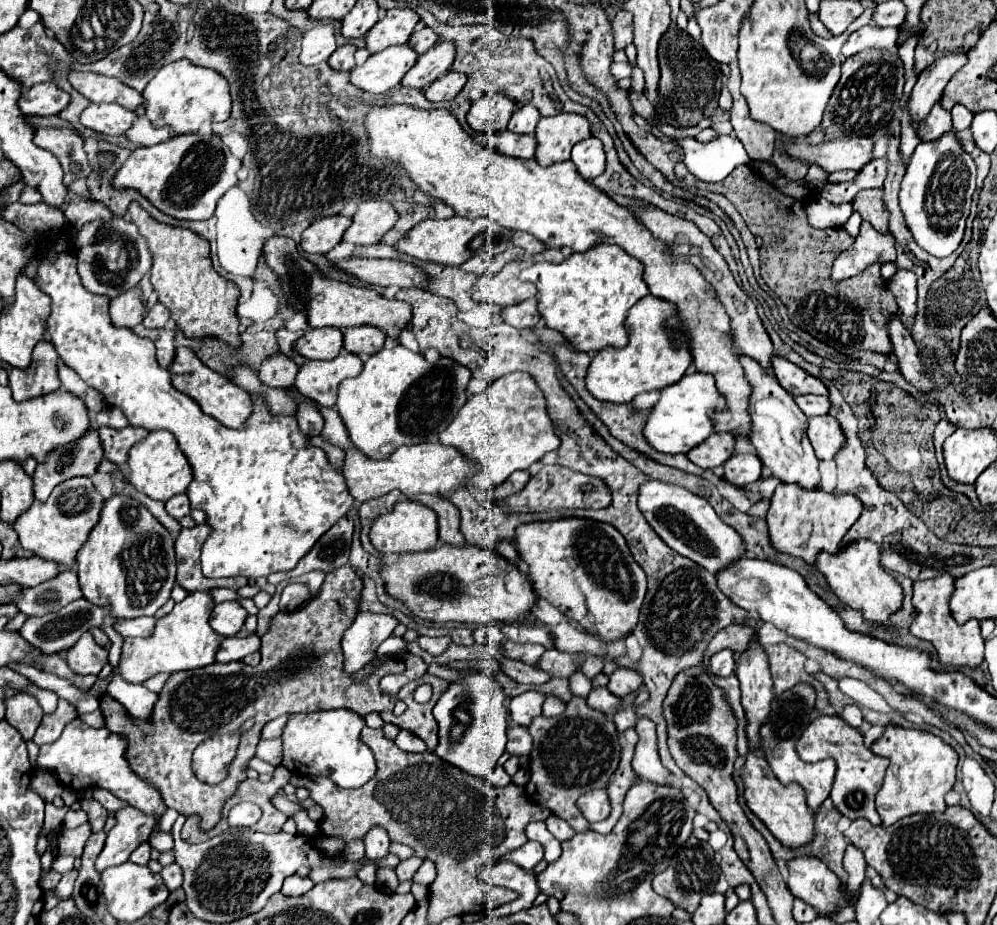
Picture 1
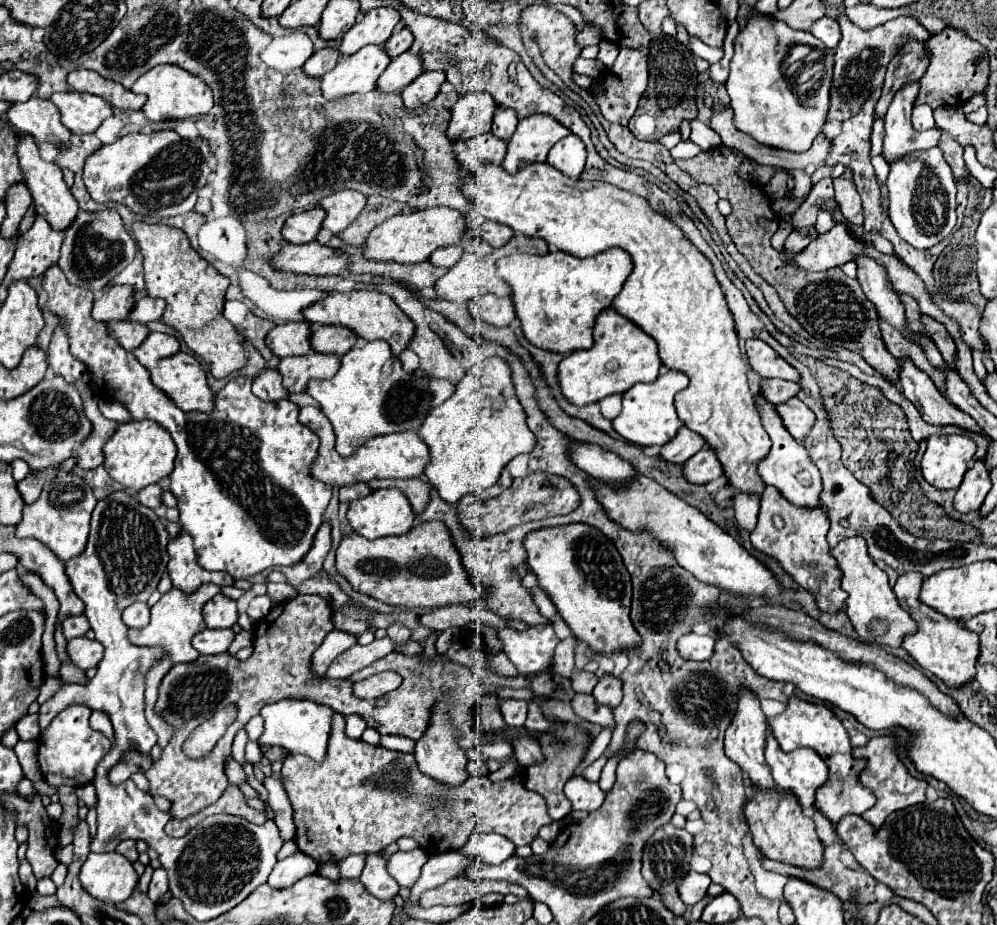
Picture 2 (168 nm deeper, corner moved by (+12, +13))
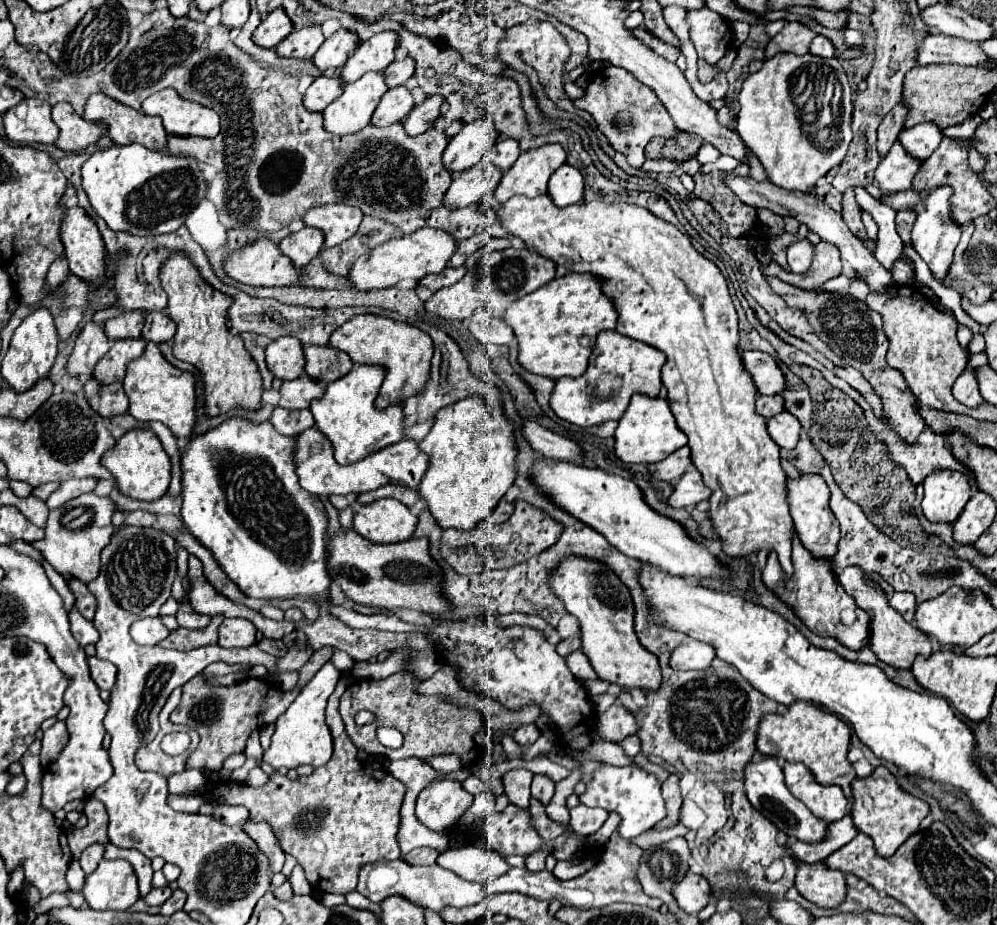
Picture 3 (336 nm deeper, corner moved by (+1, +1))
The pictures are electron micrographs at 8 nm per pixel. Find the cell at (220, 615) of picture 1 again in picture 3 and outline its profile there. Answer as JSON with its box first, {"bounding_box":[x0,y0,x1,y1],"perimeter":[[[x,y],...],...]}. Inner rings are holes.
{"bounding_box":[220,618,256,648],"perimeter":[[[226,618],[220,626],[222,648],[246,648],[256,644],[256,626],[246,618]]]}

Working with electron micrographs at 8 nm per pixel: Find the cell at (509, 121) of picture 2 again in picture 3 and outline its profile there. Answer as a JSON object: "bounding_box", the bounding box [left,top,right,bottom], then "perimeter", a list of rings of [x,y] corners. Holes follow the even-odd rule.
{"bounding_box":[486,138,520,170],"perimeter":[[[502,138],[498,140],[492,150],[486,154],[490,166],[494,168],[500,168],[500,170],[508,170],[520,156],[520,148],[518,148],[518,142],[514,142],[512,138]]]}

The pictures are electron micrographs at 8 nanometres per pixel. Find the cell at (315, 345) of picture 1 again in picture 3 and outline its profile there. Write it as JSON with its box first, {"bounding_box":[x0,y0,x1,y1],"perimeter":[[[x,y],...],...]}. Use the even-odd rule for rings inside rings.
{"bounding_box":[266,336,304,380],"perimeter":[[[282,336],[266,348],[266,366],[280,380],[294,380],[304,370],[302,344],[294,336]]]}

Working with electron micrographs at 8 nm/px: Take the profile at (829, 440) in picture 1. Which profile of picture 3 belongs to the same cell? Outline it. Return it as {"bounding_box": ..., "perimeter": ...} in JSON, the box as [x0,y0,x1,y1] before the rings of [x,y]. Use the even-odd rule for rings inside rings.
{"bounding_box":[766,412,800,450],"perimeter":[[[782,412],[776,414],[772,418],[766,420],[766,430],[770,434],[770,438],[784,450],[792,450],[798,442],[798,434],[800,434],[800,422],[790,414],[790,412]]]}

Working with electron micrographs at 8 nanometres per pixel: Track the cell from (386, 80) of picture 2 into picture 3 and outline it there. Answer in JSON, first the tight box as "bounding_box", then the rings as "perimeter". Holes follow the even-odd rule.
{"bounding_box":[370,86,414,126],"perimeter":[[[398,86],[388,90],[382,96],[370,122],[374,126],[392,126],[394,122],[402,122],[412,108],[414,108],[414,102],[410,92],[404,86]]]}

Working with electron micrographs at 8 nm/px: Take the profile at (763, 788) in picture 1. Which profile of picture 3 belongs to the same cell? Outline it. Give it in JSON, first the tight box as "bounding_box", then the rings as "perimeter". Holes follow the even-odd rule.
{"bounding_box":[796,862,846,908],"perimeter":[[[796,862],[796,890],[820,908],[836,908],[846,898],[846,880],[838,870],[828,870],[822,862]]]}

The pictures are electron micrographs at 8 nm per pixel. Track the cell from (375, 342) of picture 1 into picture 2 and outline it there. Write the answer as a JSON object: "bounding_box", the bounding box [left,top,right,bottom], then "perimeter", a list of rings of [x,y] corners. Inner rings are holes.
{"bounding_box":[311,326,357,354],"perimeter":[[[317,326],[311,334],[311,348],[323,354],[345,354],[357,344],[347,326]]]}

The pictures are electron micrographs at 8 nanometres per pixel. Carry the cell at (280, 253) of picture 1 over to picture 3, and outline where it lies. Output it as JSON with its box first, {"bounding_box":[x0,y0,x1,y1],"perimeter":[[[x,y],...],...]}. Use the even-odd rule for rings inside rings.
{"bounding_box":[330,316,434,410],"perimeter":[[[356,316],[332,334],[330,346],[346,352],[356,364],[376,364],[386,370],[386,378],[376,398],[378,410],[398,404],[396,400],[405,401],[408,396],[420,394],[430,378],[430,360],[434,356],[430,336],[404,322],[382,316]]]}

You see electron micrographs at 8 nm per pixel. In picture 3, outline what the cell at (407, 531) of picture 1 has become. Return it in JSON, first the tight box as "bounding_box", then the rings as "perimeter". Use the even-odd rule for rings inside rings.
{"bounding_box":[352,500,418,544],"perimeter":[[[378,500],[366,506],[360,506],[354,512],[352,528],[360,536],[378,542],[378,544],[390,544],[390,542],[402,542],[412,538],[416,530],[418,518],[410,514],[410,510],[394,500]]]}

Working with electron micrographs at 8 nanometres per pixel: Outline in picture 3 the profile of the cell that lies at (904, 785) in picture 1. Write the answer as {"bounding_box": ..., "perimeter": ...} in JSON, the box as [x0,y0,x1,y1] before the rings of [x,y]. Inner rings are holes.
{"bounding_box":[852,768,928,856],"perimeter":[[[876,768],[868,778],[854,780],[852,784],[852,820],[854,826],[872,838],[874,848],[880,856],[892,856],[910,834],[918,832],[920,822],[928,816],[928,804],[902,792],[896,778],[886,768]]]}

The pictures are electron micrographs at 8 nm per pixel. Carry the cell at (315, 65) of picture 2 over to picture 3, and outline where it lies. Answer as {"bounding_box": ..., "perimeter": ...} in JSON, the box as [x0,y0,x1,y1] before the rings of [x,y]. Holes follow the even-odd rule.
{"bounding_box":[304,76,342,112],"perimeter":[[[318,76],[304,94],[306,110],[322,112],[330,102],[334,102],[342,94],[342,84],[338,78]]]}

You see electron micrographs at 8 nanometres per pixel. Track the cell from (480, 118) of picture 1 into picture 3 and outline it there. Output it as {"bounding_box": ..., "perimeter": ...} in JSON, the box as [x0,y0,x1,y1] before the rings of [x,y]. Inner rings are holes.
{"bounding_box":[442,118,498,172],"perimeter":[[[480,118],[476,122],[470,122],[448,142],[442,154],[442,164],[450,172],[470,170],[496,144],[496,140],[498,132],[494,130],[490,120]]]}

